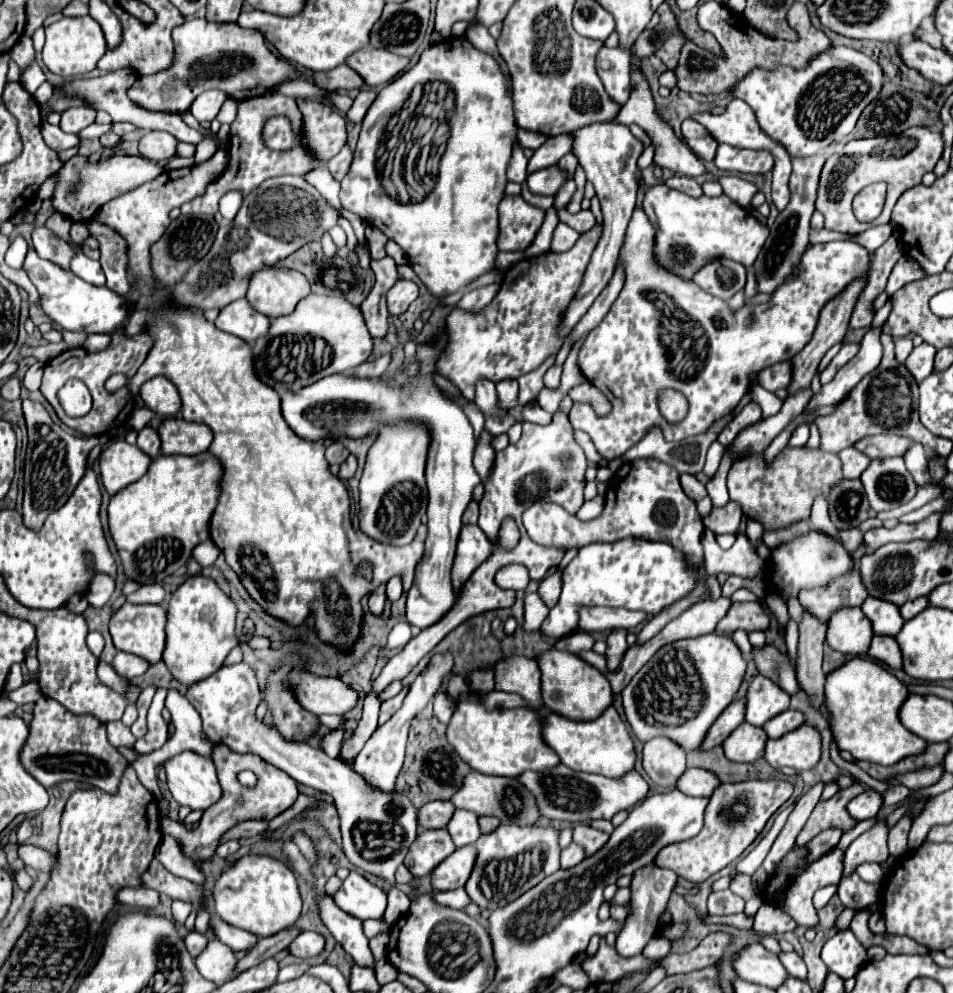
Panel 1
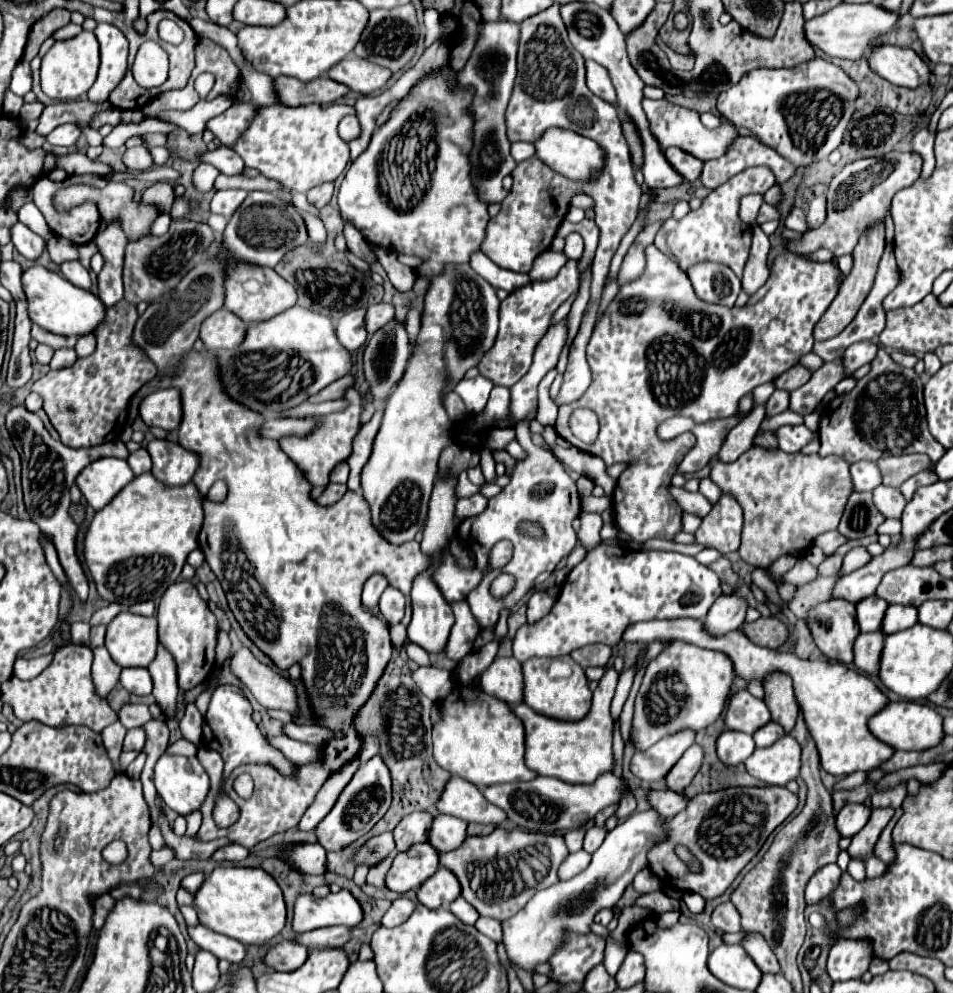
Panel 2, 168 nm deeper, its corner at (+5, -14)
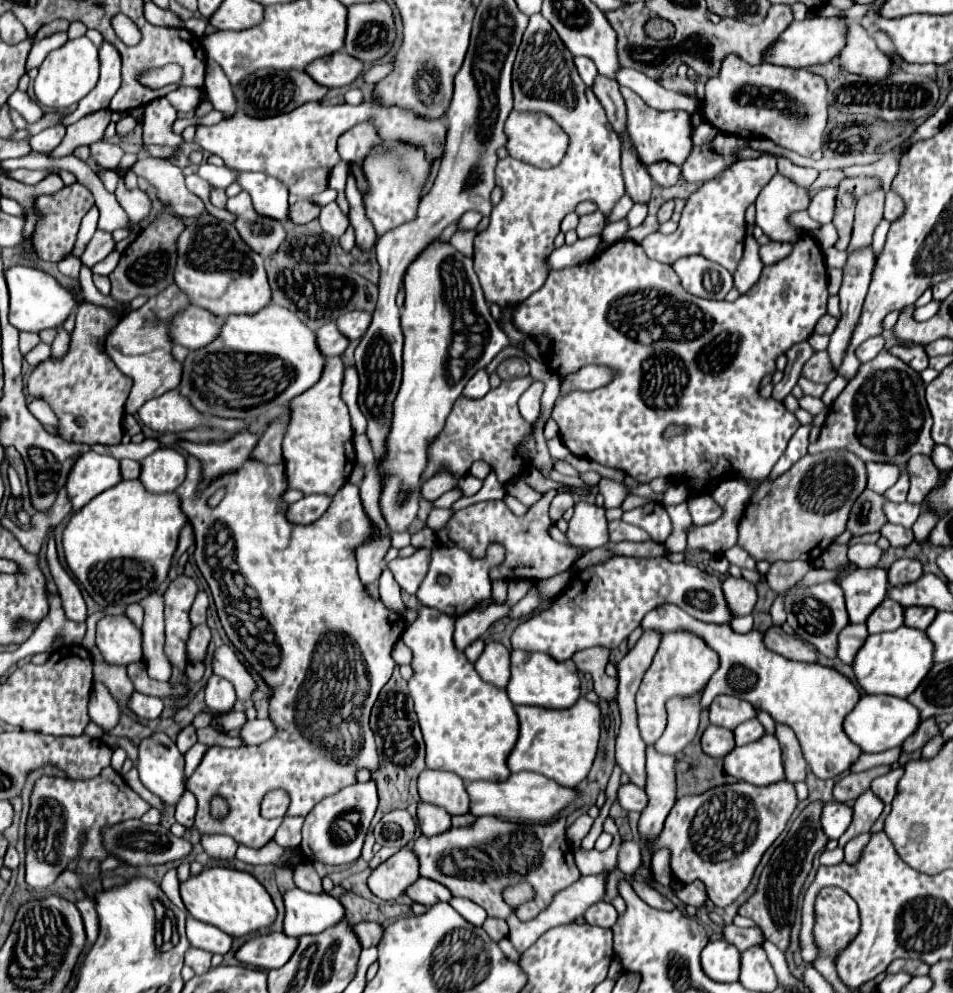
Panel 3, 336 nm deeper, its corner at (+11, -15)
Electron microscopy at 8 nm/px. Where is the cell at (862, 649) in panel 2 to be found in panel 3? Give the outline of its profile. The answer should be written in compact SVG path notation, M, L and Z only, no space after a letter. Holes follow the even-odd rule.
M847 624L839 634L839 646L837 646L837 658L845 664L849 664L855 658L855 652L863 646L869 632L865 624Z

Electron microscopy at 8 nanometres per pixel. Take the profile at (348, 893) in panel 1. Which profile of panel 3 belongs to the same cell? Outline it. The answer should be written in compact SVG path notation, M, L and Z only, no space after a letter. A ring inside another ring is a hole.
M299 888L287 890L283 894L283 904L283 932L295 938L303 934L319 934L345 916L345 908L339 900L327 894L309 894Z

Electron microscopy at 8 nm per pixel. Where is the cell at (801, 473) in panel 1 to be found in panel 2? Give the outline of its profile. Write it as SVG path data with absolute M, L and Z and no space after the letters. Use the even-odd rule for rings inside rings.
M753 445L733 463L723 463L717 457L713 457L711 479L723 493L733 495L743 509L745 525L739 555L753 567L769 567L775 559L789 553L791 549L809 549L819 533L837 529L845 503L853 491L849 465L835 455L819 457L803 453L785 453L781 449L761 449L757 445Z

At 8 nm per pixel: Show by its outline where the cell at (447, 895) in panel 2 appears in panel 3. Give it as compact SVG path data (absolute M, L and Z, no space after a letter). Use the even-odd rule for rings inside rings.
M419 878L417 882L413 882L405 894L413 900L413 902L419 902L419 904L425 904L425 906L433 906L435 902L447 902L451 898L451 892L439 884L439 882L433 882L429 878Z

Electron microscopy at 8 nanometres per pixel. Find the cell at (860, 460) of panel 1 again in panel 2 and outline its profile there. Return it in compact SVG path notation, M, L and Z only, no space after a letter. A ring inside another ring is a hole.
M859 461L851 465L853 491L871 491L881 483L881 473L875 461Z

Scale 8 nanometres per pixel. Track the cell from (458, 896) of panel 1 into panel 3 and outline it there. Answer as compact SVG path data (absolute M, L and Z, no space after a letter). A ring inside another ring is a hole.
M451 898L449 904L451 904L467 922L471 922L473 926L481 926L481 924L485 922L485 918L487 918L487 914L485 914L477 904L473 904L473 902L467 900L467 898Z

